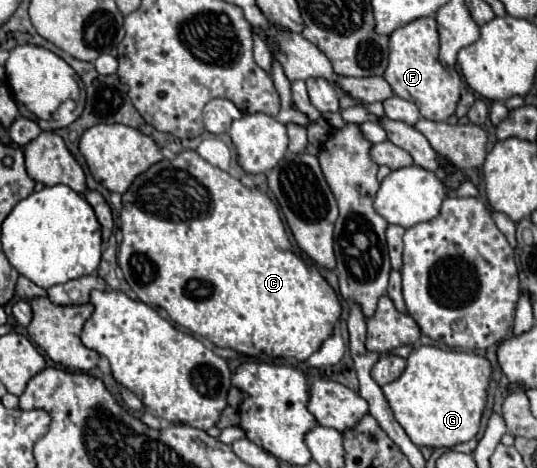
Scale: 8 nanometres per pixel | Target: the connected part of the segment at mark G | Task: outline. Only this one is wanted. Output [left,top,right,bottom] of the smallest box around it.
[382,345,492,447]

